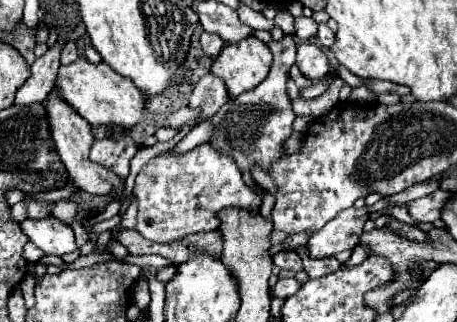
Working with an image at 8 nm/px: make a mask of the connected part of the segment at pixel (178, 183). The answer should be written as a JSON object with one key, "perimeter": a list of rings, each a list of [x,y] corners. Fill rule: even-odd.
{"perimeter":[[[200,145],[180,157],[154,157],[136,177],[134,195],[138,197],[138,225],[140,235],[170,243],[192,233],[216,231],[220,227],[218,213],[226,207],[240,207],[258,213],[262,199],[244,181],[236,163],[216,153],[212,145]]]}

